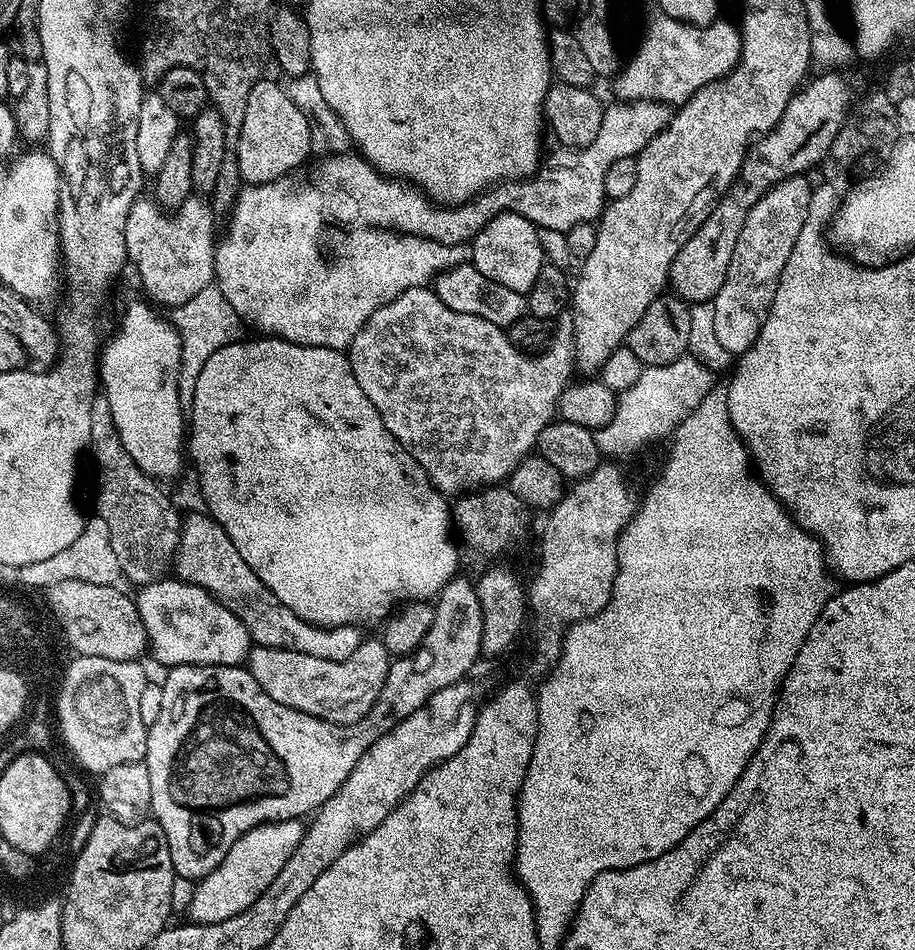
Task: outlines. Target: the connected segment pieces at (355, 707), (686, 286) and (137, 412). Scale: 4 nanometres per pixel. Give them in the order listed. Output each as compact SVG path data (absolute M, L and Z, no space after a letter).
M376 638L365 639L346 662L326 662L326 658L314 658L294 650L256 646L249 651L246 667L274 702L282 702L282 706L329 720L332 724L359 724L380 699L389 663L383 639Z
M750 192L750 194L752 194L752 198L748 198L748 200L753 200L754 202L748 202L744 206L742 206L742 202L740 202L736 194L728 198L728 207L726 208L720 208L721 205L718 204L713 205L712 211L708 213L708 217L701 222L696 231L692 233L692 237L678 250L678 254L668 271L668 279L671 287L676 287L673 288L675 295L689 305L707 304L716 299L718 290L726 278L726 270L730 266L730 258L734 258L734 246L738 242L738 234L746 222L746 214L759 202L761 197L757 192Z
M143 299L124 308L124 317L112 337L105 339L98 356L98 380L102 392L109 399L110 411L118 437L125 450L148 476L157 482L165 482L180 472L186 461L186 408L179 396L179 372L182 350L180 335L167 315L159 316L157 309Z

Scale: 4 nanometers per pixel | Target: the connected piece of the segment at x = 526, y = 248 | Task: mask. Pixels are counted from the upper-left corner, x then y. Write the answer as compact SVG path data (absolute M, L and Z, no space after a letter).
M503 212L496 218L490 218L490 222L482 226L482 230L470 243L470 263L482 274L486 274L490 282L498 282L498 286L506 286L509 290L528 293L534 282L538 282L538 274L542 274L546 263L540 233L535 224L522 218L522 214Z

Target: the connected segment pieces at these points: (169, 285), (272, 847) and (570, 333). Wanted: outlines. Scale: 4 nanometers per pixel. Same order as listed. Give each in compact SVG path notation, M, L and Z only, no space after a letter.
M196 194L175 205L174 210L165 210L155 199L144 199L136 199L126 220L128 258L133 265L136 263L140 284L148 291L147 299L173 310L213 283L218 240L212 237L212 227L217 217L211 203Z
M299 819L277 820L274 824L259 824L251 828L226 854L226 858L208 876L203 877L194 887L194 898L187 915L198 924L213 924L226 918L234 918L246 906L250 906L274 882L278 870L286 866L290 854L302 842L305 825Z
M421 286L406 290L398 298L394 298L390 303L374 310L374 314L370 314L366 326L362 326L362 330L358 330L354 342L346 349L346 355L354 370L354 378L358 378L358 386L362 386L362 390L366 390L366 398L370 398L370 402L374 402L374 410L378 410L378 414L382 414L384 428L390 430L390 434L394 434L396 441L426 470L426 474L432 480L432 485L435 486L437 492L463 494L479 489L481 486L496 486L507 481L514 469L524 461L524 457L536 448L542 430L547 424L553 423L554 417L557 415L556 400L569 383L568 375L574 372L575 350L576 338L571 315L565 314L559 317L552 342L543 352L529 354L509 345L508 333L505 329L486 322L486 318L478 318L474 314L452 310L446 302L442 302L436 297L436 293L431 287Z

